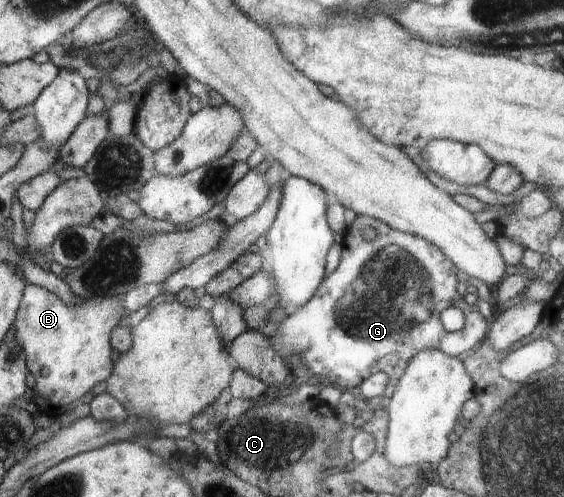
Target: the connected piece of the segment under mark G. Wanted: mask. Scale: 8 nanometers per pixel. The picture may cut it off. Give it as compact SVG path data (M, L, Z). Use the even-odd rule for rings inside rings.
M365 215L356 216L342 236L345 236L345 242L355 242L355 252L347 246L342 248L337 270L321 281L308 303L291 309L289 316L279 324L277 334L269 338L291 369L294 368L292 356L301 355L315 374L325 376L333 385L349 391L377 371L385 372L391 382L396 382L412 356L422 350L437 349L449 356L462 358L486 338L490 324L471 298L457 295L460 273L440 248L420 236L391 228ZM365 228L375 229L373 240L363 239ZM449 306L459 307L464 312L465 323L458 331L446 331L439 319L441 312Z

